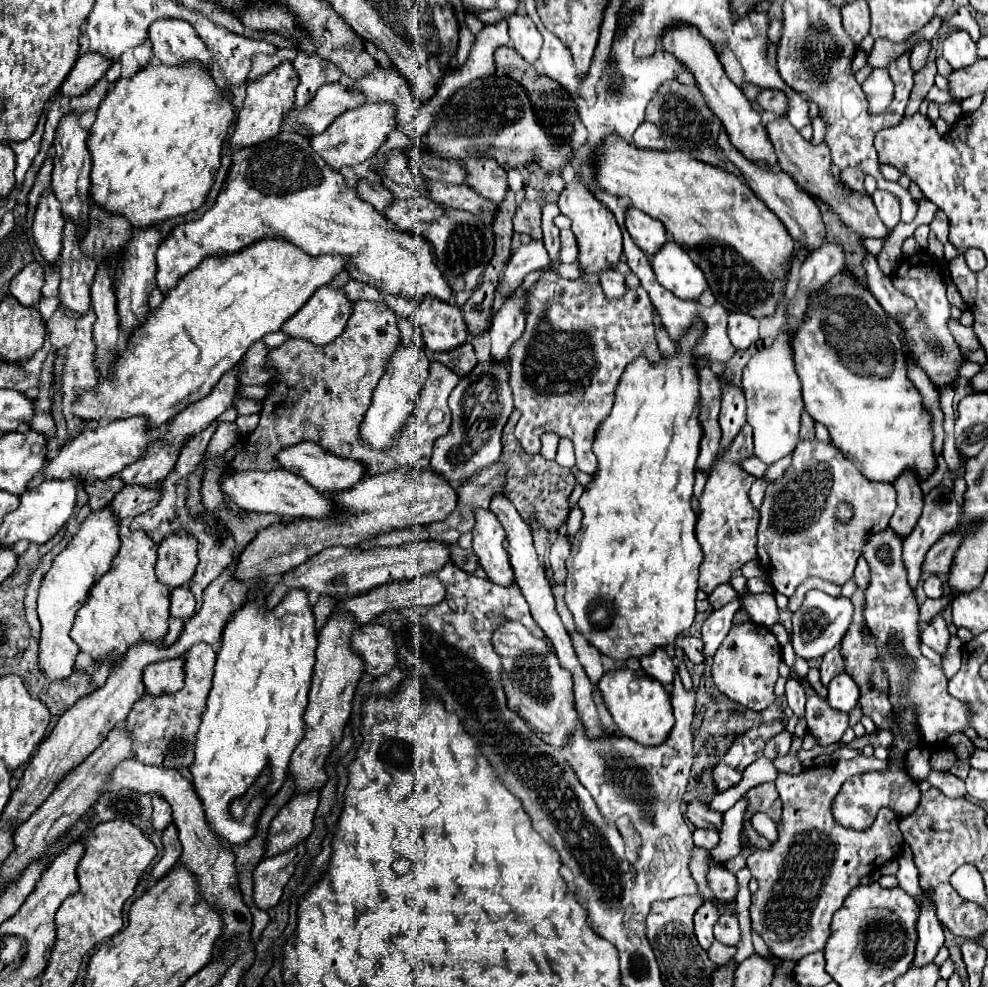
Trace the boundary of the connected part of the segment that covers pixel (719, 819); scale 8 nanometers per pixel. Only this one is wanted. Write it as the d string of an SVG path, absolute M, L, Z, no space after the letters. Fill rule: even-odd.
M693 799L687 803L687 811L685 811L687 819L695 825L695 827L705 827L705 829L715 829L719 831L723 825L723 815L711 811L705 803Z

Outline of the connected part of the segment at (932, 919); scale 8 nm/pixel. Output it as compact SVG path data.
M925 895L925 903L917 921L917 951L915 951L915 959L913 965L915 967L925 967L929 963L933 963L933 959L937 957L939 949L943 947L943 927L939 923L939 919L935 917L933 911L933 903L929 903L929 897Z

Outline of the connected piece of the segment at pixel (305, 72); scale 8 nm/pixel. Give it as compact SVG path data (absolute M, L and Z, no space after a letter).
M299 53L297 59L293 61L293 67L299 73L299 85L297 85L297 107L305 107L317 89L325 83L335 83L343 75L339 67L333 67L333 63L325 63L319 55L311 57L305 53Z

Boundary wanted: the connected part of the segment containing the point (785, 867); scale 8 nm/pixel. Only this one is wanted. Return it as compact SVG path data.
M859 755L851 761L835 761L827 767L805 769L799 775L779 773L779 777L775 781L779 797L783 801L781 825L777 827L779 839L771 845L771 849L757 851L747 859L749 871L759 881L759 889L753 893L751 909L749 909L753 931L757 931L763 937L771 955L775 955L777 959L799 961L803 955L821 951L831 933L831 929L829 929L831 917L841 907L841 903L845 901L849 891L857 887L857 881L863 875L877 871L883 863L893 859L897 855L897 851L901 849L903 835L899 831L899 817L891 809L881 809L877 813L875 823L865 831L853 831L853 829L837 825L833 819L833 813L831 813L833 799L849 777L865 773L865 771L883 771L885 767L887 767L887 761Z

